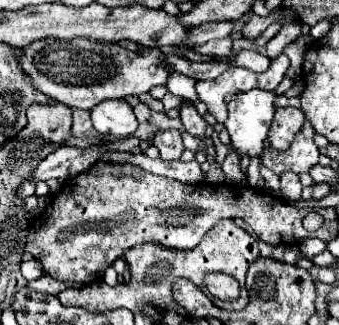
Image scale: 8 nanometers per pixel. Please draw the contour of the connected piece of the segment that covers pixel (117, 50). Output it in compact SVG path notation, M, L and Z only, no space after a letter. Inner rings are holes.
M71 39L69 45L51 45L51 43L29 43L21 47L21 55L17 63L21 71L29 77L33 87L41 91L45 97L63 103L67 107L91 109L105 99L125 99L129 95L147 93L155 85L167 83L167 69L161 65L161 59L167 59L179 73L199 81L199 79L217 79L229 65L247 67L255 73L269 69L269 57L257 51L241 51L231 61L213 61L213 63L195 63L177 55L165 55L161 49L145 49L145 51L129 51L119 47L117 43L97 43L89 39Z

